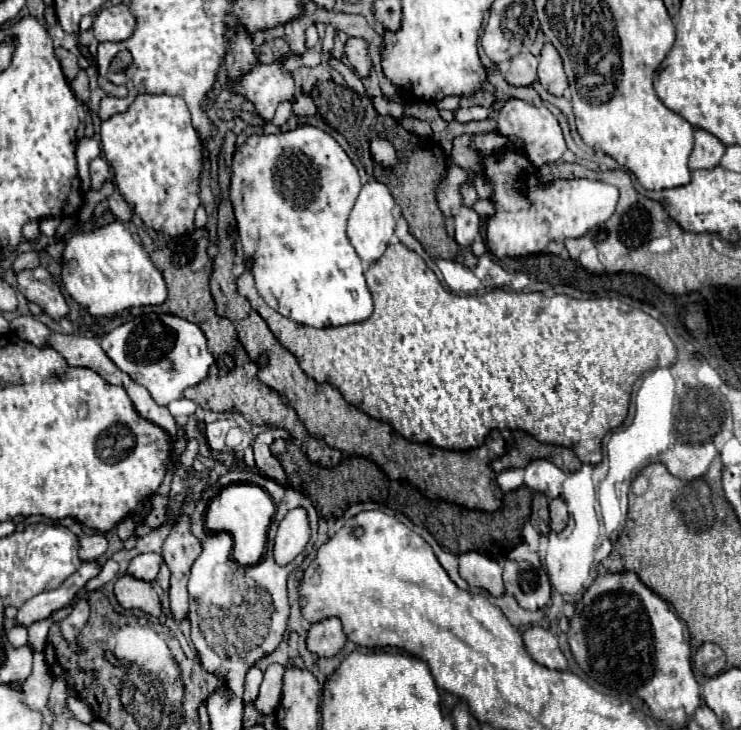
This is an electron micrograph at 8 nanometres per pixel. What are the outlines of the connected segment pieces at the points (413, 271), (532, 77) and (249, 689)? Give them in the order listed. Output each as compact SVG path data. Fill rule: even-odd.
M401 243L389 245L387 251L383 253L383 257L369 267L369 271L365 273L365 279L367 279L367 285L369 285L369 291L371 291L373 303L375 303L373 315L361 323L351 323L351 325L343 325L343 327L323 327L323 329L297 325L291 319L277 313L275 309L271 309L259 297L251 271L241 273L241 277L237 279L237 291L239 291L239 295L249 299L251 307L265 319L271 333L279 339L279 343L285 349L289 349L297 357L301 369L309 377L313 377L317 383L329 383L329 385L337 387L347 403L359 407L363 413L367 413L373 419L393 425L393 429L397 433L401 433L407 441L413 441L413 443L427 443L427 445L435 445L435 447L449 449L449 451L465 451L465 449L479 447L491 429L521 429L521 431L527 431L529 435L533 435L541 443L569 447L575 451L575 455L583 463L597 465L597 463L601 463L601 439L611 429L619 427L627 417L631 389L633 389L635 379L649 369L671 367L677 357L675 345L669 339L665 327L657 319L647 315L645 311L629 307L629 305L621 303L619 299L591 299L589 301L589 299L571 299L567 295L547 297L543 293L515 293L515 291L511 293L511 291L503 291L503 289L493 289L483 295L455 295L441 285L437 275L425 265L425 261L415 251L407 249Z
M523 51L515 55L509 63L509 71L505 81L513 87L527 87L537 81L537 57L533 57L529 51Z
M251 667L245 677L245 695L243 695L245 703L253 703L257 699L261 681L263 681L263 671L259 667Z

